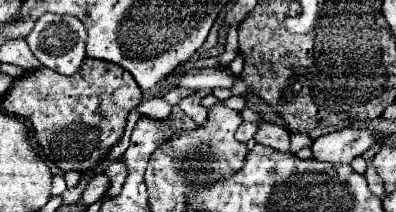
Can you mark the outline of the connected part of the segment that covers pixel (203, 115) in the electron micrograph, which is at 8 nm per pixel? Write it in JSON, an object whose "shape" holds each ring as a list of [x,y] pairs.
{"shape":[[[203,89],[197,91],[197,93],[193,93],[193,95],[189,95],[189,97],[183,97],[183,99],[179,101],[179,107],[181,107],[197,125],[203,125],[205,119],[209,117],[209,109],[201,105],[201,99],[211,93],[212,89]]]}

